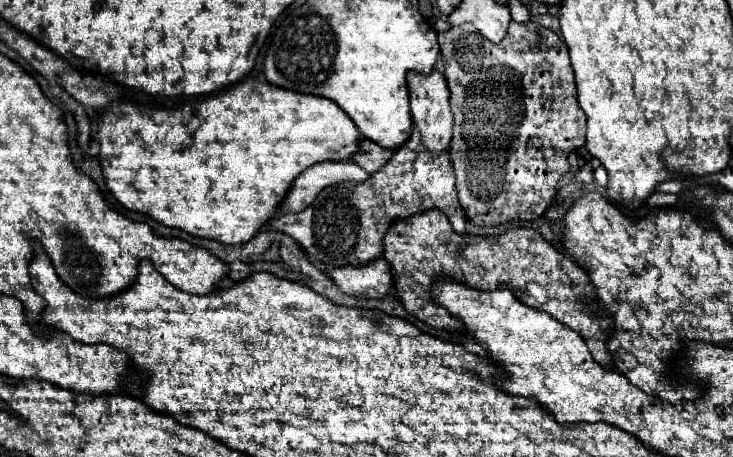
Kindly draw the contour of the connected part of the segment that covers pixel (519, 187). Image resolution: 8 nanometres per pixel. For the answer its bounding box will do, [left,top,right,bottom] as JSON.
[439,22,585,226]

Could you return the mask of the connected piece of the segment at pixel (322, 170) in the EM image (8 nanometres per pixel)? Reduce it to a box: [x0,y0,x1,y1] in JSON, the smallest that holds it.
[281,160,371,214]

